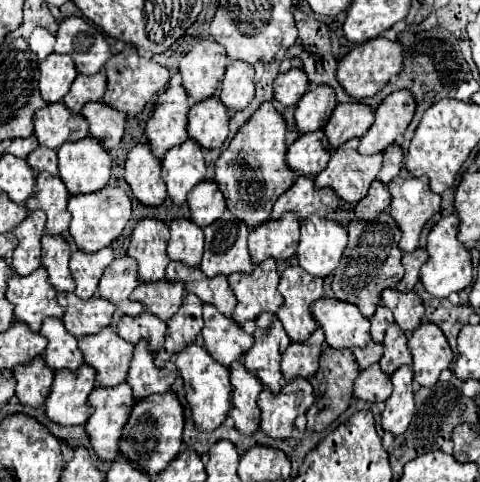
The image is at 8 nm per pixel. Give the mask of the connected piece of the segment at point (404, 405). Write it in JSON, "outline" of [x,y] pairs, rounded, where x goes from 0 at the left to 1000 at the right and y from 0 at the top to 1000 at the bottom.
{"outline":[[[850,757],[833,761],[817,778],[817,820],[796,853],[796,890],[817,902],[838,902],[863,861],[863,815],[858,815],[858,766]]]}

